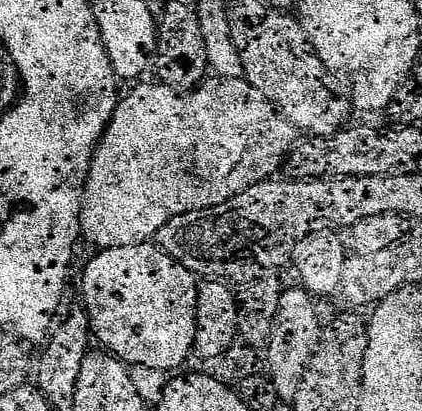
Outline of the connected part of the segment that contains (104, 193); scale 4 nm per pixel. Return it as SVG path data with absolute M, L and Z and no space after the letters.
M211 78L209 81L203 81L197 87L187 90L185 93L179 93L173 86L162 83L148 83L142 81L129 89L130 96L123 98L118 107L114 110L114 115L106 127L106 133L102 136L102 142L98 144L97 151L94 152L94 160L90 162L90 175L86 178L86 194L82 197L82 235L90 243L95 243L95 248L105 249L107 247L127 247L137 243L145 243L153 240L172 217L180 217L184 213L193 211L203 211L209 207L220 205L257 183L267 182L275 174L274 171L283 166L284 160L290 154L291 149L296 142L296 129L288 122L278 108L271 105L268 97L260 93L258 87L241 79L219 79Z

